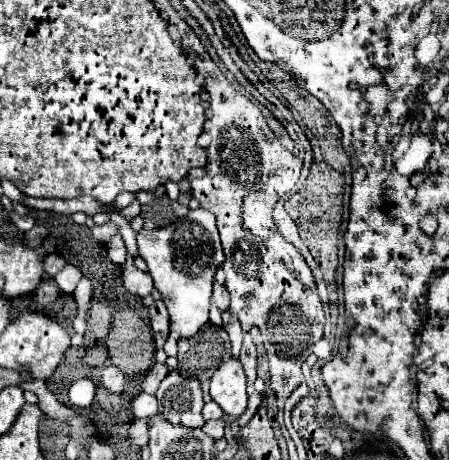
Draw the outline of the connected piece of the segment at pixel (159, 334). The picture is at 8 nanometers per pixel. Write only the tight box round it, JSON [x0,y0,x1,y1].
[149,300,169,348]

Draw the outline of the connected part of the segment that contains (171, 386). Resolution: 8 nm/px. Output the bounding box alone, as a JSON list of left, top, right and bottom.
[157,370,205,428]

